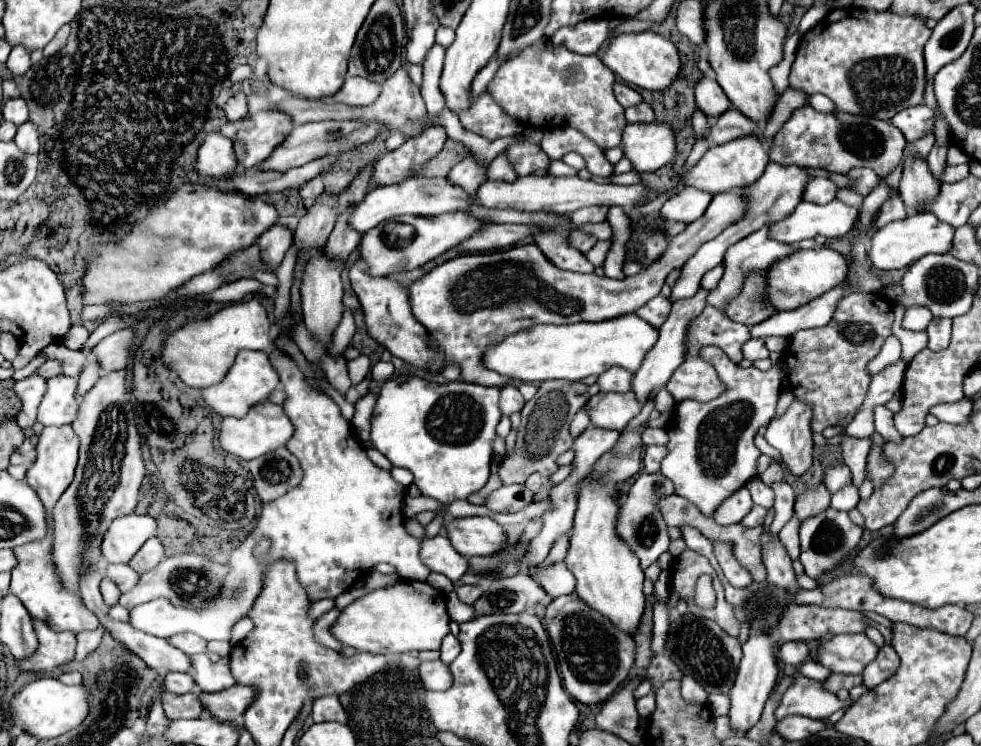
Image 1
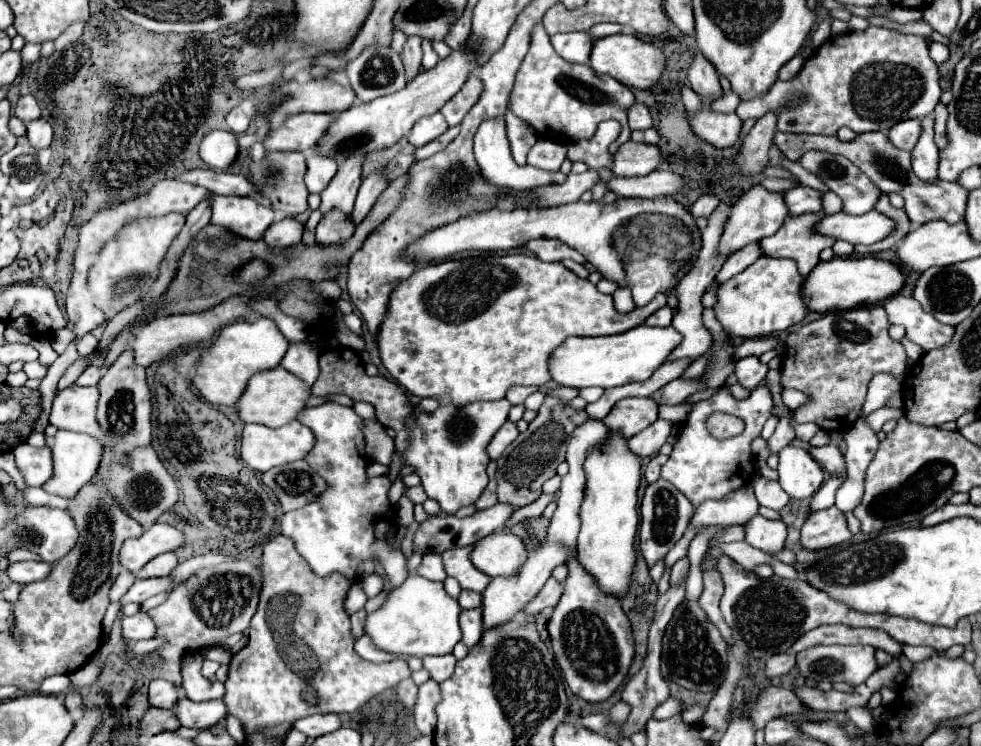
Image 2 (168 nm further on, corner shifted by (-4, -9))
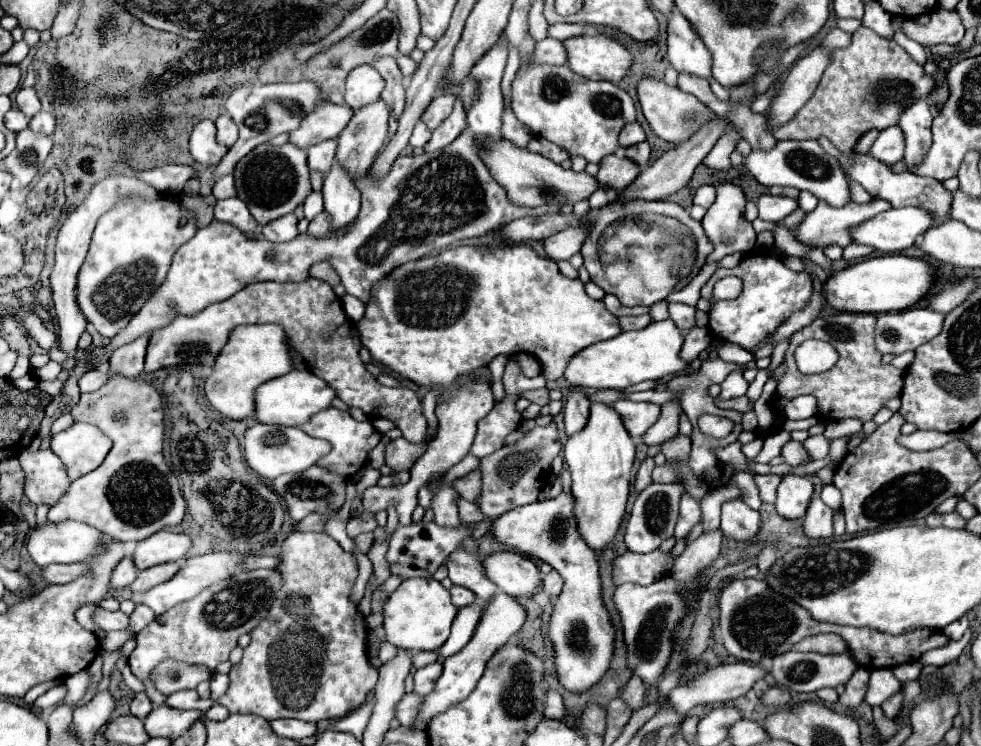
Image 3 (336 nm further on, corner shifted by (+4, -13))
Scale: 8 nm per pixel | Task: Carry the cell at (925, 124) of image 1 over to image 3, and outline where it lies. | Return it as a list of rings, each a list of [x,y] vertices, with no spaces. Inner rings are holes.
[[[898,126],[886,128],[880,132],[876,142],[870,148],[870,154],[886,164],[896,164],[904,158],[904,134]]]

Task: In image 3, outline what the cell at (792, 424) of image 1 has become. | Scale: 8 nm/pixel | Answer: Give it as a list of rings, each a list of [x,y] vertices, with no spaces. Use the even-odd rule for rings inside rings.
[[[784,474],[778,486],[778,500],[776,500],[778,514],[790,520],[802,518],[806,514],[812,490],[814,486],[808,476]]]

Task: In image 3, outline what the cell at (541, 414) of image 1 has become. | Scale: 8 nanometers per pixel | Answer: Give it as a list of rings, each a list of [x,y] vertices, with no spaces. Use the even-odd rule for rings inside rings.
[[[550,422],[548,426],[536,426],[530,432],[526,432],[518,442],[502,446],[494,454],[482,458],[480,470],[482,470],[482,496],[478,500],[480,510],[488,518],[498,518],[504,512],[532,504],[538,500],[538,494],[542,488],[550,482],[552,472],[550,464],[558,456],[562,444],[558,438],[558,428],[556,422]]]

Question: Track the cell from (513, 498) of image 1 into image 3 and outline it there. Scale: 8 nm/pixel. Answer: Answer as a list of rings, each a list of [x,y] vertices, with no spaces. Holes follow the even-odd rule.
[[[418,522],[406,528],[398,528],[392,534],[390,548],[388,548],[390,572],[402,576],[404,580],[406,578],[428,578],[468,538],[472,538],[472,530],[464,524],[456,528],[444,528],[444,526],[438,526],[436,522]]]

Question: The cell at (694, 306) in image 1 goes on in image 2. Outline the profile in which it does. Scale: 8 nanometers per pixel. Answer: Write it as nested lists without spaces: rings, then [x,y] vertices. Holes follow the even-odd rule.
[[[720,202],[718,204],[718,208],[712,212],[712,216],[708,216],[708,226],[702,230],[702,250],[700,250],[700,254],[698,254],[698,260],[696,260],[696,264],[694,264],[694,268],[692,268],[692,272],[688,272],[682,280],[680,280],[680,284],[672,290],[674,294],[676,294],[676,298],[678,298],[678,314],[674,314],[674,320],[672,320],[672,326],[682,334],[682,342],[680,342],[680,346],[676,348],[676,352],[672,352],[672,356],[668,358],[668,360],[676,360],[676,358],[698,358],[698,356],[702,356],[710,346],[712,346],[712,336],[710,336],[710,332],[704,328],[704,324],[702,324],[702,310],[704,310],[704,306],[702,306],[702,294],[706,292],[706,286],[708,284],[712,284],[712,280],[714,280],[714,276],[720,272],[720,268],[722,268],[722,264],[728,260],[728,256],[730,254],[720,254],[718,252],[718,244],[720,244],[720,238],[722,238],[722,234],[724,234],[724,224],[726,224],[726,220],[728,220],[728,210],[730,210],[730,204],[726,204],[726,202]]]

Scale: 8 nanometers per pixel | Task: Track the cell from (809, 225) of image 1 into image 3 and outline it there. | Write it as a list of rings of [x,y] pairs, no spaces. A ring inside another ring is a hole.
[[[892,208],[850,228],[854,244],[866,244],[882,252],[902,252],[932,226],[932,216],[920,208]]]

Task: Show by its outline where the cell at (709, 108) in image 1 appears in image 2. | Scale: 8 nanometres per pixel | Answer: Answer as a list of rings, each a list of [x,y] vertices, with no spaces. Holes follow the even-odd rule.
[[[696,52],[696,54],[692,56],[690,68],[688,68],[688,84],[692,86],[694,92],[712,96],[714,100],[722,96],[722,88],[720,88],[720,80],[718,80],[716,68],[714,68],[714,64],[712,64],[708,58],[704,58],[700,52]]]

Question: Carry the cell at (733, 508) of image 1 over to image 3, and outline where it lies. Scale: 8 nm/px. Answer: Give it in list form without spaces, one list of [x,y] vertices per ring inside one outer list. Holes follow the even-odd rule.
[[[686,492],[686,494],[682,496],[682,500],[680,500],[680,518],[678,518],[678,524],[676,524],[676,534],[674,534],[674,538],[676,538],[676,540],[686,538],[688,532],[690,532],[700,520],[702,520],[700,502]]]

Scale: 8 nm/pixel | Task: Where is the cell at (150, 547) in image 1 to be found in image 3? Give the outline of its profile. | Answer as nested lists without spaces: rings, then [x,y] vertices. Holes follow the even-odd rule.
[[[168,562],[168,564],[160,564],[160,566],[146,568],[146,570],[138,572],[138,578],[130,584],[130,588],[132,588],[134,592],[146,592],[146,590],[154,588],[156,584],[160,584],[160,582],[172,578],[178,568],[180,568],[178,562]]]

